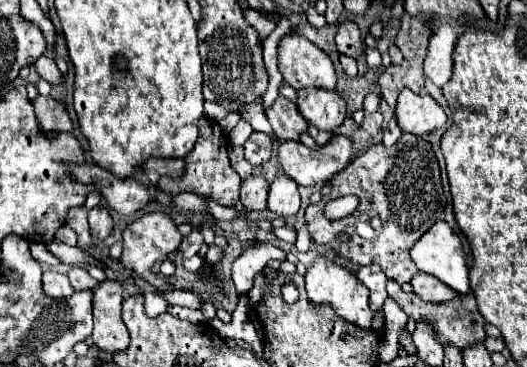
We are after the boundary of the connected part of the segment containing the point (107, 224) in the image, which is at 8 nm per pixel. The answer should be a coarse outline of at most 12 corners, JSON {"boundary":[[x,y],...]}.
{"boundary":[[103,205],[89,211],[91,237],[103,241],[113,229],[109,209]]}

